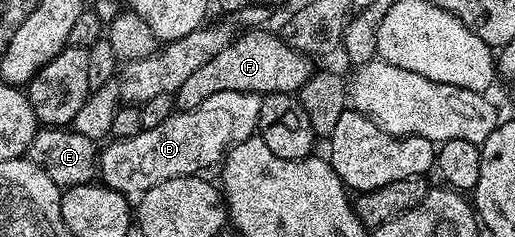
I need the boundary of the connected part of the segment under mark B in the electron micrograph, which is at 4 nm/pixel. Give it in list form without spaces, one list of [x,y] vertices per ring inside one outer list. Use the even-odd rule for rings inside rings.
[[[219,91],[209,95],[209,98],[196,108],[172,112],[164,123],[143,129],[131,139],[110,140],[110,144],[104,150],[102,148],[97,157],[100,182],[128,197],[140,197],[149,187],[155,187],[166,179],[200,174],[205,171],[203,169],[213,164],[216,166],[232,145],[244,142],[258,132],[262,102],[263,97],[257,93]]]

